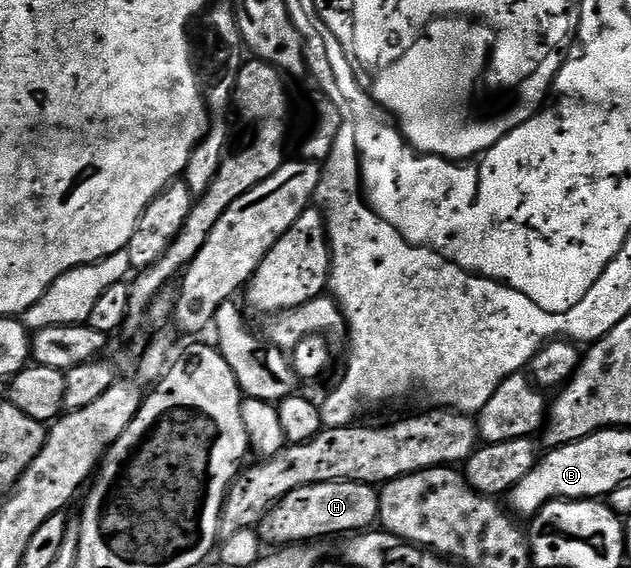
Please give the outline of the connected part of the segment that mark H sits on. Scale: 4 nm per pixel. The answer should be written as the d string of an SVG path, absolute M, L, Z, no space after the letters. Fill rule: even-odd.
M320 482L294 490L262 519L256 531L263 541L270 546L289 546L318 542L325 536L357 534L373 529L378 524L379 489L364 482ZM346 532L346 533L345 533Z

